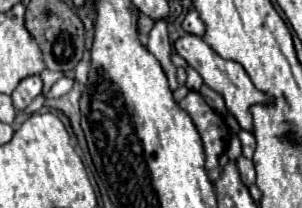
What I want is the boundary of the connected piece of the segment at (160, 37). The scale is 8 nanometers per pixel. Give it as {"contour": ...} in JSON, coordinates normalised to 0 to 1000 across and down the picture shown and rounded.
{"contour":[[[517,96],[510,106],[510,135],[497,154],[497,183],[490,183],[483,231],[536,308],[536,327],[550,346],[550,375],[563,394],[563,433],[583,433],[589,423],[589,394],[583,394],[583,317],[563,298],[563,192],[556,192],[556,154],[550,154],[550,96]]]}

